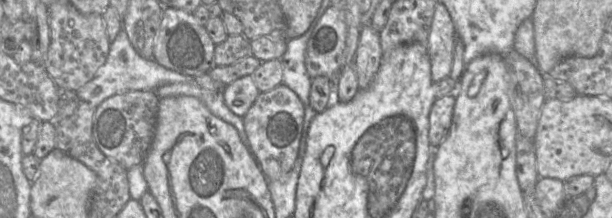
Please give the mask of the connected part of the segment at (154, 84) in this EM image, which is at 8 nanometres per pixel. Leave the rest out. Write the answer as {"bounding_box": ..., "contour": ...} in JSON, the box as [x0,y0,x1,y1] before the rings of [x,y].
{"bounding_box":[76,29,194,108],"contour":[[[122,29],[111,43],[107,59],[96,75],[76,91],[81,101],[89,102],[97,108],[104,100],[116,94],[133,90],[155,91],[158,87],[173,83],[193,83],[194,77],[170,70],[157,61],[141,57],[133,48],[128,35]]]}

